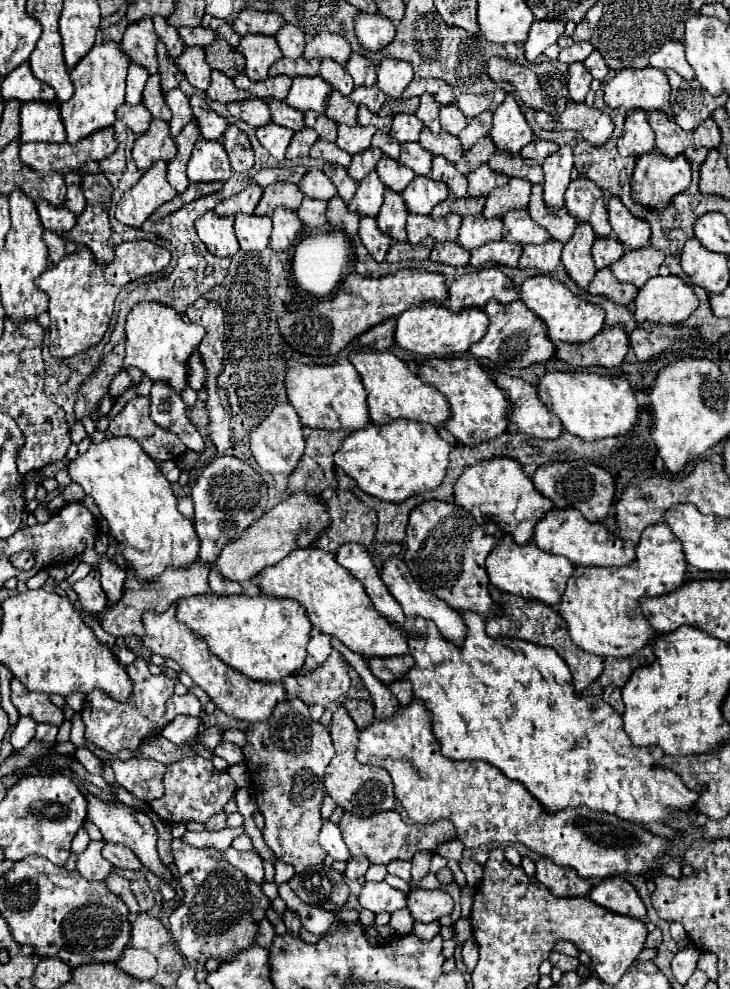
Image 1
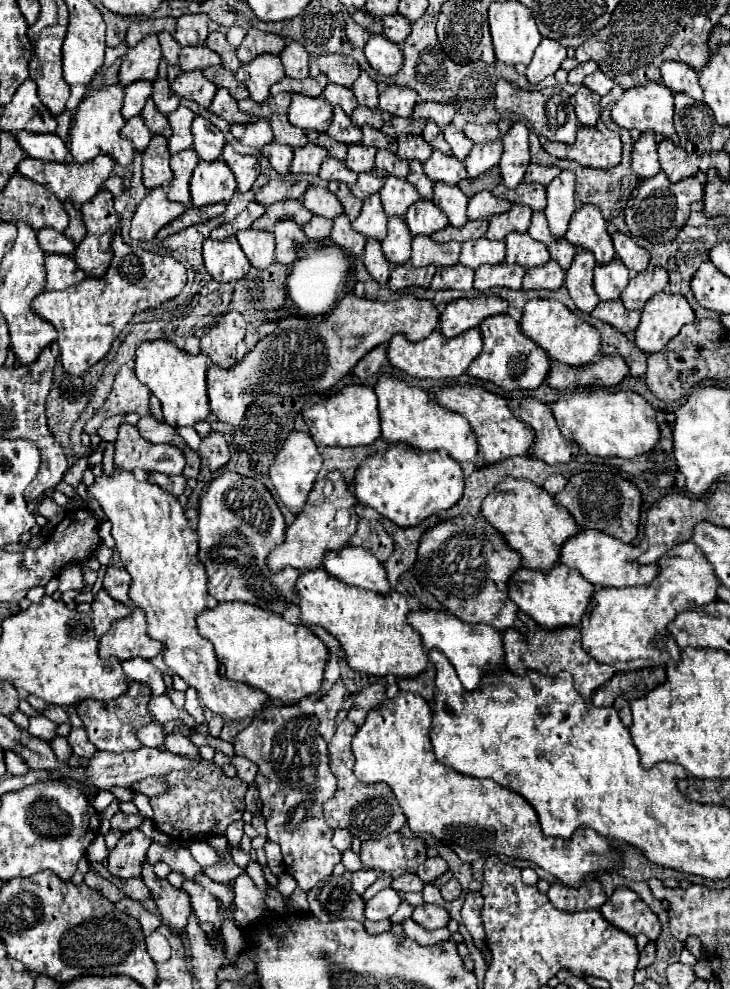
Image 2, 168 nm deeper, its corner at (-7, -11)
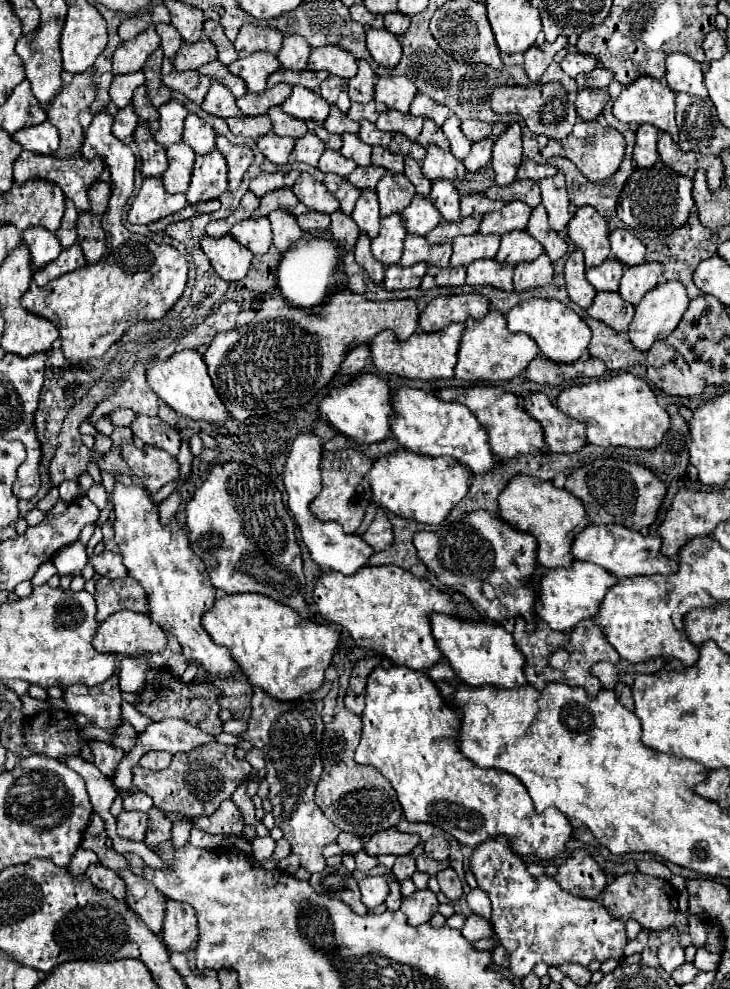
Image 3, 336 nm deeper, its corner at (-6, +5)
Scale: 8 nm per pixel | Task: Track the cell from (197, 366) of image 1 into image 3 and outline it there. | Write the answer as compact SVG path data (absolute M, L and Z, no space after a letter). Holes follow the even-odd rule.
M341 290L333 294L327 304L323 304L321 312L305 314L303 308L293 308L283 298L277 296L265 300L257 316L247 326L229 332L219 332L219 336L215 336L215 340L211 342L203 358L221 402L225 404L225 408L233 418L243 422L249 416L261 412L303 406L331 382L331 378L339 370L349 350L357 348L363 342L373 340L373 336L379 334L381 330L393 330L399 340L407 340L417 330L417 324L419 324L417 300L409 300L409 298L377 302L377 300L367 300L363 294Z

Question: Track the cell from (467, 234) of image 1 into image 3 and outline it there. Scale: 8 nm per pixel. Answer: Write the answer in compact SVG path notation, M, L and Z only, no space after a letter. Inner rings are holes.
M475 232L471 236L455 236L453 238L453 256L451 266L467 266L477 258L495 258L499 250L501 236Z

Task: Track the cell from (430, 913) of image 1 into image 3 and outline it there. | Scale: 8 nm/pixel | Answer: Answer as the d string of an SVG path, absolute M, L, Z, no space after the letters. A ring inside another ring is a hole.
M429 888L417 890L409 898L403 898L401 902L401 910L405 912L411 926L427 924L433 918L433 914L437 914L437 908L439 908L437 896Z

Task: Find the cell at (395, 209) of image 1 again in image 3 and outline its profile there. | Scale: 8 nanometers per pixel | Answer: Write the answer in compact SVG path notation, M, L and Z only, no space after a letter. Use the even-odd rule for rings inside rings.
M389 214L381 218L381 232L371 244L373 256L385 266L397 264L403 254L405 236L407 236L407 230L405 230L401 214Z

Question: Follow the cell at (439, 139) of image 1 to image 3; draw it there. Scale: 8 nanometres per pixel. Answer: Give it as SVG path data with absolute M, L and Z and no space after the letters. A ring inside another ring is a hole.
M435 144L427 146L427 156L423 158L421 168L429 180L435 180L435 178L455 180L455 178L465 176L465 164L461 160L457 160L451 152L441 150Z

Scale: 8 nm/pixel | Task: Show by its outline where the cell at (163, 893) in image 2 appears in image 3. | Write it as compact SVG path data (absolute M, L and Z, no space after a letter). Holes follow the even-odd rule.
M167 900L163 920L163 940L169 950L187 952L197 942L197 918L195 910L183 902Z

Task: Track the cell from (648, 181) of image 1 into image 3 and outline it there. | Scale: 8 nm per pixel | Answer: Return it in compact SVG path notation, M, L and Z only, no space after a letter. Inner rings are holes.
M661 160L651 168L637 168L619 196L617 216L625 222L627 230L631 230L639 240L667 236L667 232L673 232L675 228L683 226L689 218L689 212L695 204L691 188L693 186L689 176L677 174L675 170L667 168Z

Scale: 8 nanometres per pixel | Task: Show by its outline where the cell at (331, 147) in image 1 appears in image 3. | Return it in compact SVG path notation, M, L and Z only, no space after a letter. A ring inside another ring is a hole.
M325 150L323 156L319 158L319 170L321 172L335 172L339 176L349 176L353 170L357 168L355 162L351 162L349 158L345 158L341 152L335 152L335 150Z

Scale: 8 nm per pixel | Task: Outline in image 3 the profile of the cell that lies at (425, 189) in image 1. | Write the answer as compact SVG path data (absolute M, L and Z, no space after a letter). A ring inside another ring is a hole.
M415 194L411 204L401 212L401 218L405 222L407 232L425 236L431 228L435 228L441 222L439 210L435 210L435 204L431 204L429 198Z

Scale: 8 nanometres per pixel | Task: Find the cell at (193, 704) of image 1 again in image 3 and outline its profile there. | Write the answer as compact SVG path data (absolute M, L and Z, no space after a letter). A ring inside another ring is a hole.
M127 700L123 702L123 718L137 730L137 732L143 732L147 730L147 726L151 724L151 718L149 716L143 716L135 706L131 706Z

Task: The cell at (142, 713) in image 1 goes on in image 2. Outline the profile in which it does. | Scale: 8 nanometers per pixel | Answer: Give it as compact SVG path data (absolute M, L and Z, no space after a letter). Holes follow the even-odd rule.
M130 682L128 690L110 702L100 700L84 700L76 706L76 714L82 718L84 728L88 732L88 740L104 752L124 752L124 750L138 750L140 742L136 738L136 732L140 726L150 722L148 714L148 702L150 702L150 688L138 682Z

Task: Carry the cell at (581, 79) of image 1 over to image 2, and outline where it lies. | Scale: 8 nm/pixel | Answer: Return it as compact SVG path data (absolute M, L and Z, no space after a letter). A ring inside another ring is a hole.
M580 88L576 94L574 94L574 102L576 102L576 116L578 116L578 122L582 126L596 126L598 118L600 118L600 96L596 96L592 90L588 88Z

